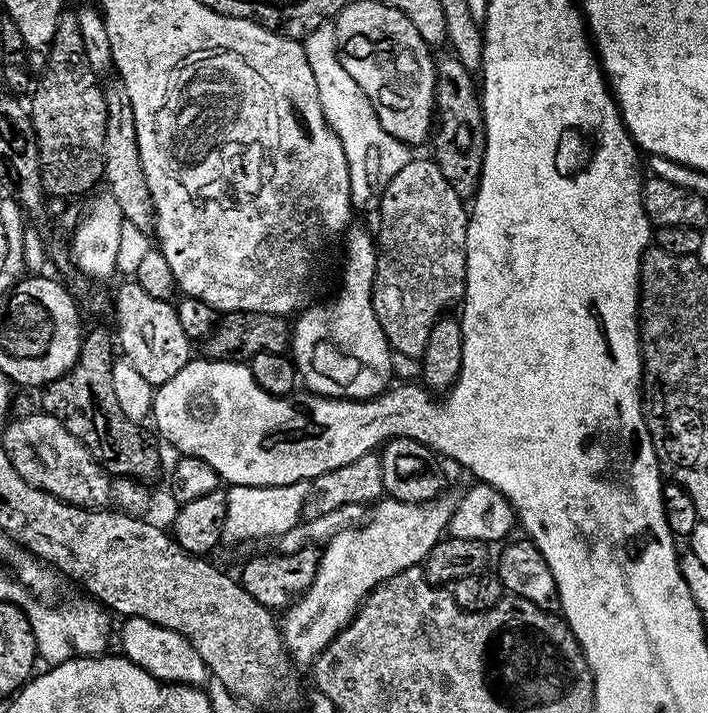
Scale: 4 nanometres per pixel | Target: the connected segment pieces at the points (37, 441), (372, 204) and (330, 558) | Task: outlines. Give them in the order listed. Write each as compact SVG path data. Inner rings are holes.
M32 410L16 419L20 420L3 425L2 447L6 450L6 458L14 462L14 470L18 470L30 486L38 486L80 508L103 509L107 505L104 503L113 499L114 484L109 473L86 451L82 442L78 442L62 422L58 422L58 418L43 410Z
M327 27L310 33L303 41L304 53L314 70L314 82L318 82L318 102L322 102L322 114L328 125L338 134L342 150L346 150L346 162L350 170L350 194L352 207L364 212L375 213L380 206L380 195L386 190L390 178L402 170L410 159L409 145L386 134L376 117L374 106L362 94L362 86L346 74L342 62L336 56L335 47L330 46Z
M441 494L427 504L381 499L363 523L345 526L323 545L314 582L283 609L278 620L284 647L297 665L311 665L320 651L356 617L361 604L379 584L402 570L423 565L451 520L454 504L446 497Z

